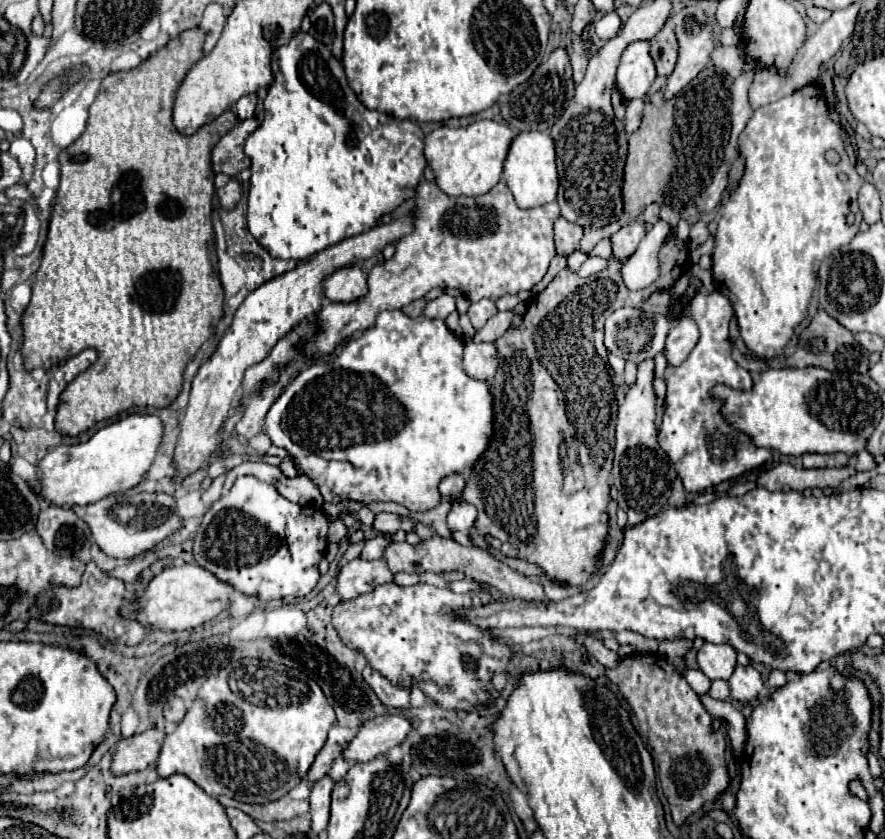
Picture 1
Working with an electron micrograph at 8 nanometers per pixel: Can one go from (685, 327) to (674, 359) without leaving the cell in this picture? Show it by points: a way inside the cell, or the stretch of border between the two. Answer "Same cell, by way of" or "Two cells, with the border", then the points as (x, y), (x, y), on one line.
Same cell, by way of (683, 342)

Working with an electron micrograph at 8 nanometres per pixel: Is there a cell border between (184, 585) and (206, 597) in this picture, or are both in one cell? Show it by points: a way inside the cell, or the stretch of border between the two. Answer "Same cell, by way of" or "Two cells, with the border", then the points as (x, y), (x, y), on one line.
Same cell, by way of (194, 593)

